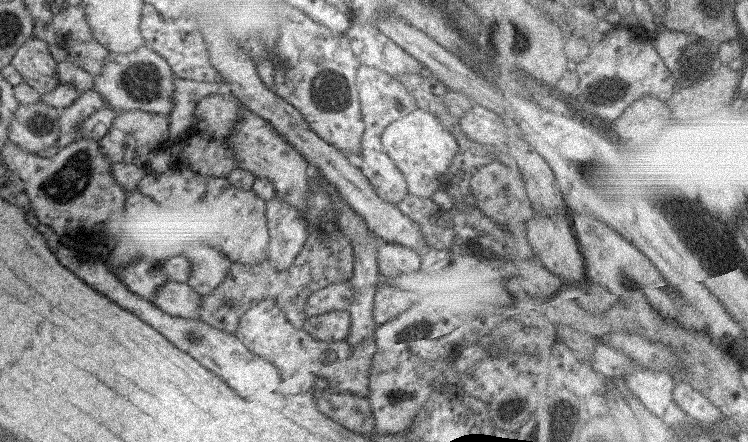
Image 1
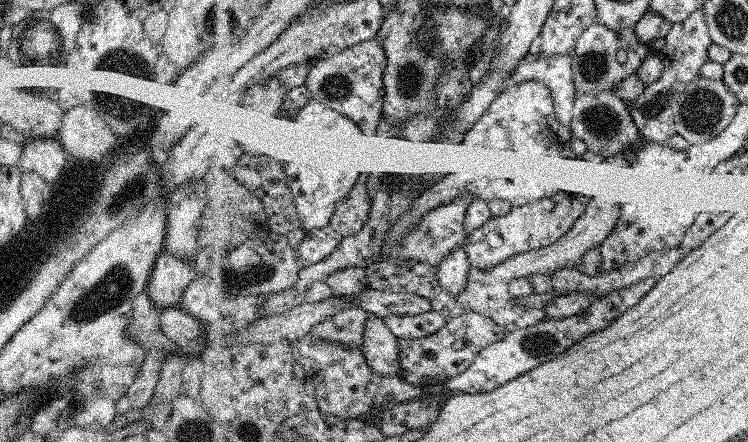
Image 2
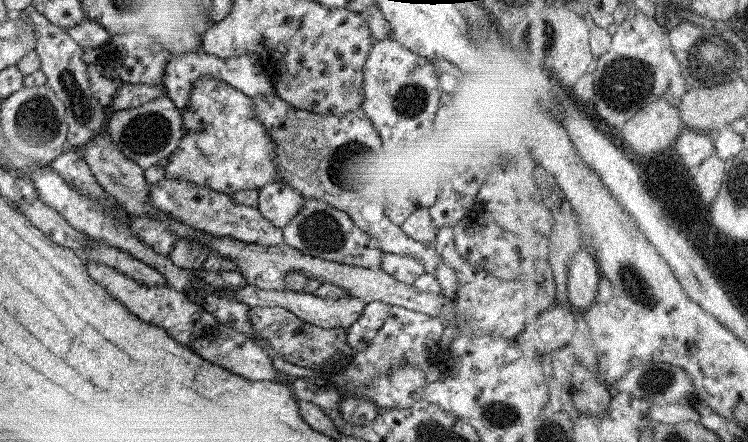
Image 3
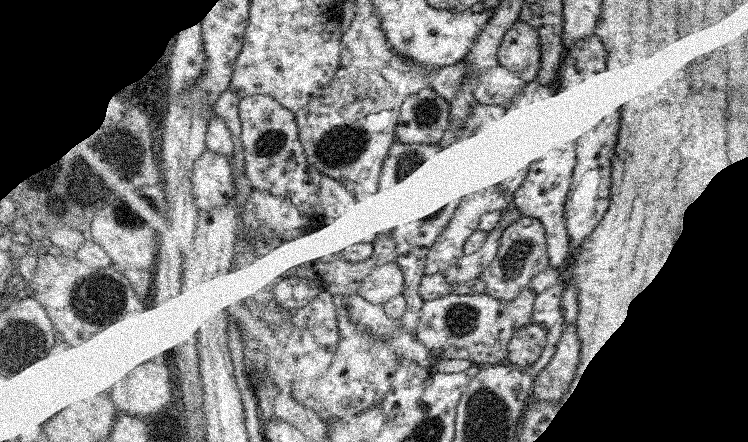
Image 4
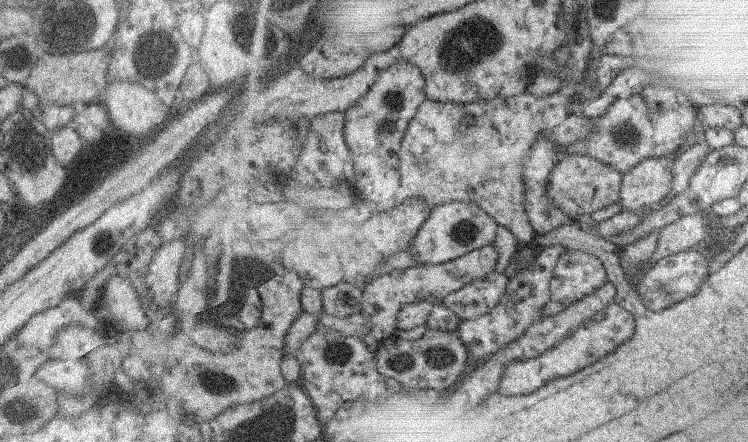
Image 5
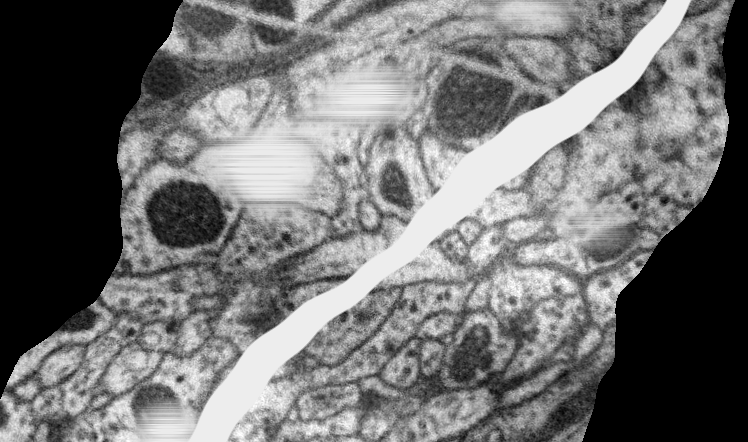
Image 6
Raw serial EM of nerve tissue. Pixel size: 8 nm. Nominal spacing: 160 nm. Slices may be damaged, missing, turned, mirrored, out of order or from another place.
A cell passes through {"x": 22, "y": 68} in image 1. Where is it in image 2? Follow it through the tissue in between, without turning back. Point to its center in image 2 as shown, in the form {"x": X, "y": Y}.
{"x": 686, "y": 49}

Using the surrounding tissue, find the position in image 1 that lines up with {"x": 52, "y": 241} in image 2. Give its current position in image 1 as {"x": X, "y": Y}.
{"x": 677, "y": 233}

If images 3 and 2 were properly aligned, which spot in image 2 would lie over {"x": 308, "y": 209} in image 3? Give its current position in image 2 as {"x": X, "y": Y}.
{"x": 443, "y": 222}

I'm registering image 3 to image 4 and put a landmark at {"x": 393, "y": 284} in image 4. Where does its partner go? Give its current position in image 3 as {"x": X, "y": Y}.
{"x": 408, "y": 275}

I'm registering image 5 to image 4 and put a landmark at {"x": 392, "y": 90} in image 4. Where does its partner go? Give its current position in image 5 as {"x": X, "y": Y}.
{"x": 466, "y": 187}

